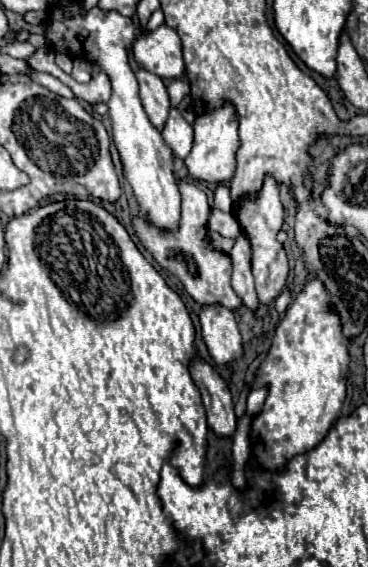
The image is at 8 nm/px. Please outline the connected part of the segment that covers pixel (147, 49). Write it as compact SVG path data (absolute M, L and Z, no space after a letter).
M166 24L146 36L140 36L134 42L134 58L142 68L168 80L180 78L186 68L182 58L180 36Z

